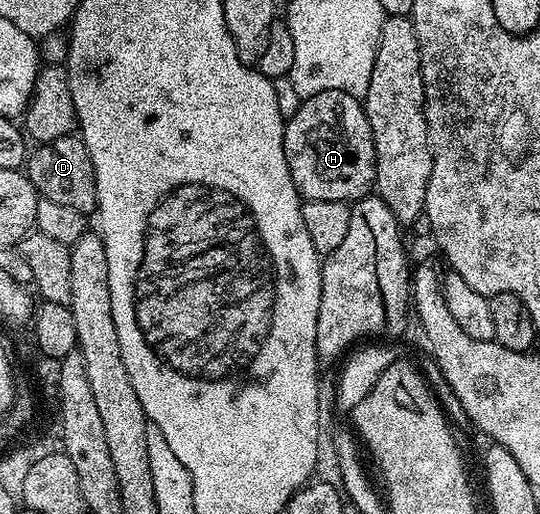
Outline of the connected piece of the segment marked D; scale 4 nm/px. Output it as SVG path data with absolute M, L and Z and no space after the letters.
M72 133L57 137L57 141L38 144L26 160L25 174L44 199L70 205L86 216L90 216L99 206L93 161L78 134Z

